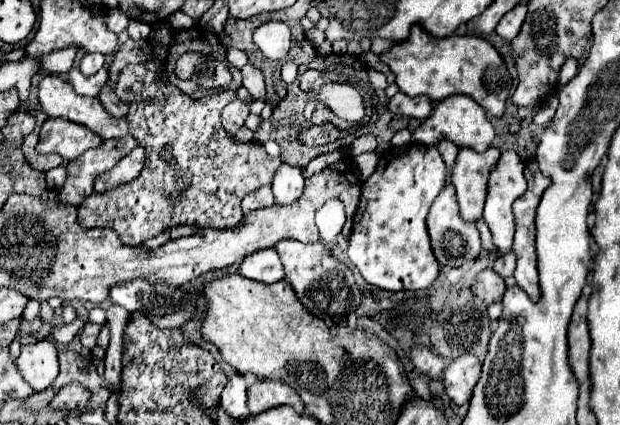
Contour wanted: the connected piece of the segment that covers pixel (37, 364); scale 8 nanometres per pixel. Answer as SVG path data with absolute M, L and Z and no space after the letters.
M37 341L21 347L17 367L35 393L45 391L59 373L55 345L51 341Z

